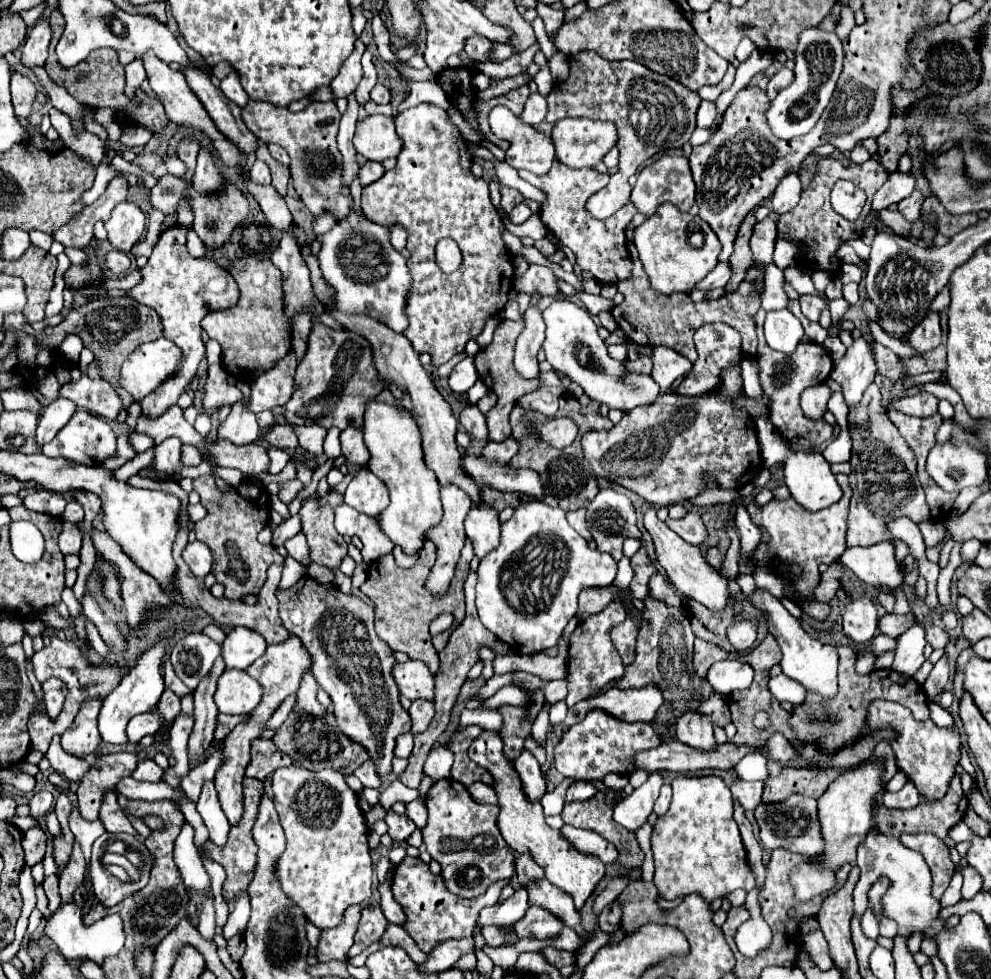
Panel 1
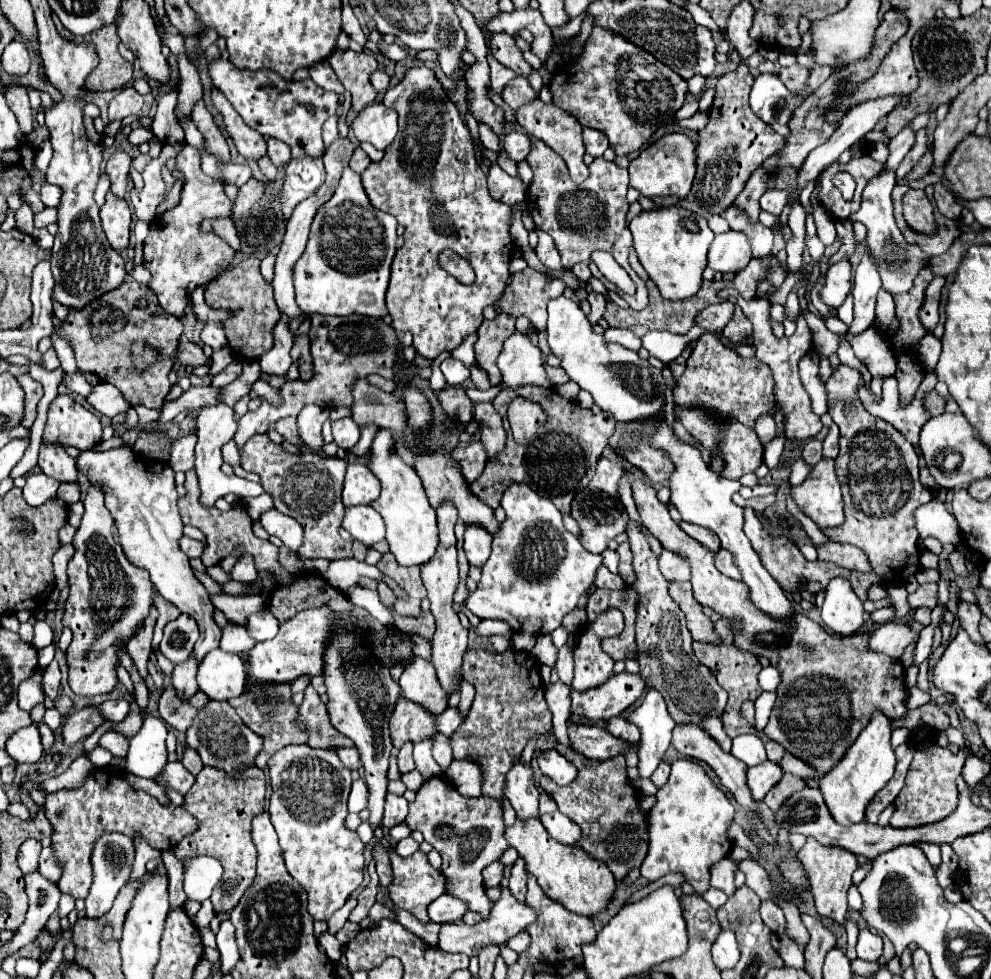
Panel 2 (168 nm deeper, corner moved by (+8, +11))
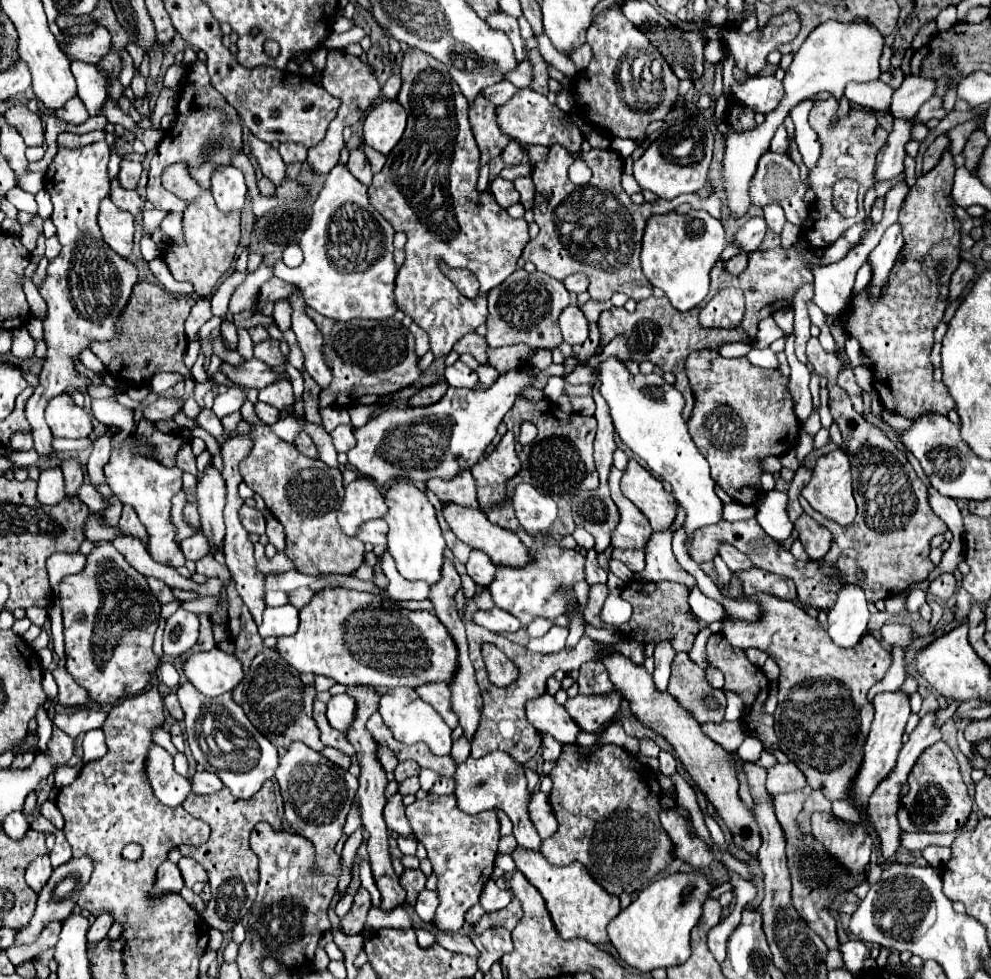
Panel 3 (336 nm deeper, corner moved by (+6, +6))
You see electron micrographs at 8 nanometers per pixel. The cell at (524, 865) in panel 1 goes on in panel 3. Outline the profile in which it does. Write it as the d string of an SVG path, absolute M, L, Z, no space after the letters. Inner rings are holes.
M513 899L513 903L501 911L495 911L495 913L485 913L479 923L473 927L475 933L483 933L487 929L493 929L493 927L505 927L509 931L515 929L515 925L521 921L521 905L517 899Z

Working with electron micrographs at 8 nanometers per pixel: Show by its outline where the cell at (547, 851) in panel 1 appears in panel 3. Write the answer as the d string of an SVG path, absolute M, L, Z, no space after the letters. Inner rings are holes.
M515 849L513 859L517 863L517 869L523 871L525 877L543 895L549 915L555 923L555 929L563 939L569 941L581 937L585 941L591 941L593 945L611 945L607 935L607 925L621 911L619 897L609 895L601 885L597 885L587 873L587 869L583 869L583 865L571 863L567 867L555 867L547 863L547 859L541 853L531 853L529 849Z

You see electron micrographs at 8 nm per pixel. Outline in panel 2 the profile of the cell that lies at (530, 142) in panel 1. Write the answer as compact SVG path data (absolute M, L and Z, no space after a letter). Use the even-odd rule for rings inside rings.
M511 130L509 134L503 136L503 150L511 160L521 162L527 158L527 154L531 150L531 138L525 132Z

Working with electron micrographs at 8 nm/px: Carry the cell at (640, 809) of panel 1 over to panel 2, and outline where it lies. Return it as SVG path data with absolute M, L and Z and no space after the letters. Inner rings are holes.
M657 690L645 694L643 704L629 716L633 724L641 730L640 748L638 750L639 776L649 778L663 760L671 744L671 730L675 720L667 712L667 704Z

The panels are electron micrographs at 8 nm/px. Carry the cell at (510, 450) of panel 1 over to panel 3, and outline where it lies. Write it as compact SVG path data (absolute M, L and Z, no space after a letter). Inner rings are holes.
M461 473L455 481L431 479L427 483L427 489L433 491L443 503L455 503L471 509L479 507L475 497L475 479L471 477L471 473Z

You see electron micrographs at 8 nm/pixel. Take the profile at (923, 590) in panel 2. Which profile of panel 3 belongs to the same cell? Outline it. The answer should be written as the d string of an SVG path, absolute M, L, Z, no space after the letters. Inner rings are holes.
M943 573L943 575L939 575L937 579L933 579L929 583L929 593L933 593L933 595L947 601L955 593L955 587L957 587L955 575L953 573Z

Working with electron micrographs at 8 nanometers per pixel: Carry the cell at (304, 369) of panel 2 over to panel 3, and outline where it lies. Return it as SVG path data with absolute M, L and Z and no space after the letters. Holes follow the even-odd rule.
M303 371L303 379L305 379L305 393L303 393L303 399L305 399L305 419L309 423L323 425L321 423L321 415L319 415L319 393L321 393L321 387L305 371Z

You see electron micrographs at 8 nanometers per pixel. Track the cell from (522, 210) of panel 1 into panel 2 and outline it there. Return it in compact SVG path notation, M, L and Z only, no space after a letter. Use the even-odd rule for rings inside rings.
M489 154L489 160L491 160L491 166L489 166L487 180L489 180L489 192L491 192L491 196L497 202L503 202L507 206L515 206L515 204L525 202L527 186L519 178L513 178L507 172L503 172L497 166L495 154Z

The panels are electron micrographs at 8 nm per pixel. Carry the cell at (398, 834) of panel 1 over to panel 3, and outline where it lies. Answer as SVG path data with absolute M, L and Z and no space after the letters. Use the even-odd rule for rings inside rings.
M395 793L393 797L387 799L385 821L387 821L387 827L391 831L395 831L397 835L401 835L401 837L413 837L415 839L415 833L413 833L407 817L405 817L405 805L403 805L403 795L401 793Z

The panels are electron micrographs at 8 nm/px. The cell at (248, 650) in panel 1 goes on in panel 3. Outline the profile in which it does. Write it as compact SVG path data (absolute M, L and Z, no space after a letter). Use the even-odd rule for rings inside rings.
M291 603L281 607L267 607L263 613L263 623L259 627L259 635L265 639L269 635L293 635L299 627L299 609Z

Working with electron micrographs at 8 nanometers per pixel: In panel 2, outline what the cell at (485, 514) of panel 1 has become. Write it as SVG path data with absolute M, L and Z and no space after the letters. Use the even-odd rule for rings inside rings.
M469 524L465 526L465 554L469 564L479 566L485 564L485 560L491 554L491 534L477 524Z

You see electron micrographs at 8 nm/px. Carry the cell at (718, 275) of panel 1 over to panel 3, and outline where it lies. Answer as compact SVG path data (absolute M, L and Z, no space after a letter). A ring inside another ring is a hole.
M753 217L737 231L733 243L739 243L745 253L753 253L755 249L759 249L761 241L765 237L765 231L767 231L765 219L763 217Z

